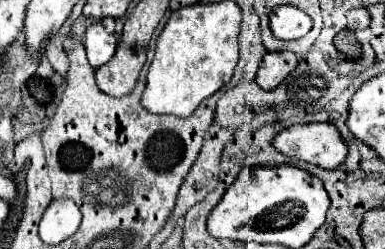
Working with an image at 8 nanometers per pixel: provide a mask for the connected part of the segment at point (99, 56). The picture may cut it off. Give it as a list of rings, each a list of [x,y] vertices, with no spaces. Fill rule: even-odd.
[[[95,23],[85,33],[85,49],[87,49],[89,63],[95,69],[99,69],[101,65],[105,65],[115,55],[117,39],[115,39],[115,35],[107,33],[101,23]]]

